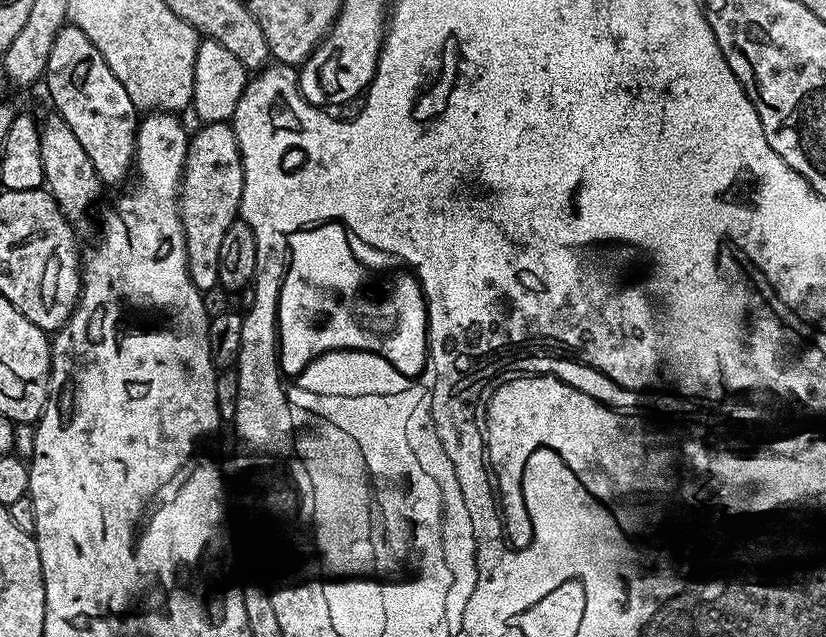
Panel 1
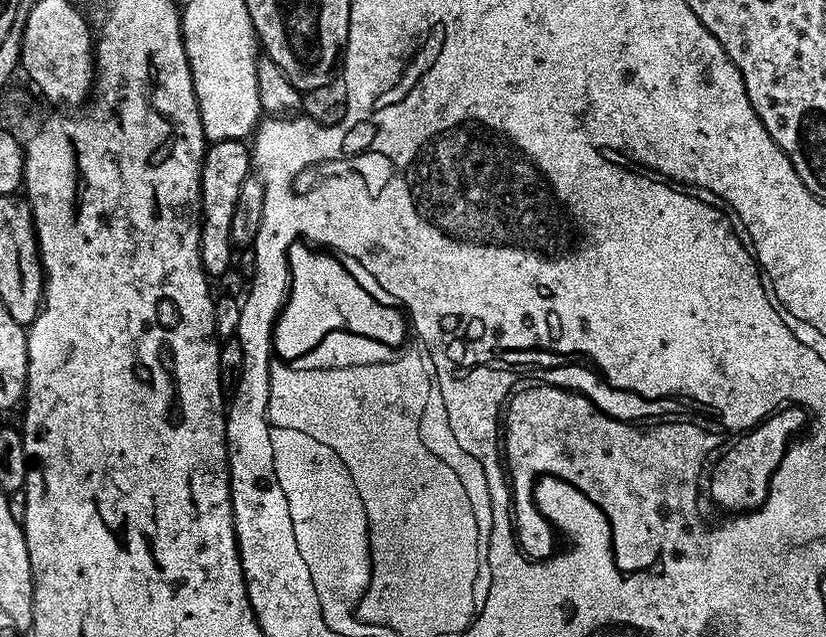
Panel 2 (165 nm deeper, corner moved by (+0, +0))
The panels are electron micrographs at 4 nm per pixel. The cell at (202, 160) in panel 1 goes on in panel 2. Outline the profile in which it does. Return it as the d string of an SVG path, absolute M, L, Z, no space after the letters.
M243 140L209 143L204 154L200 183L200 264L209 277L219 278L234 264L234 245L230 238L230 221L238 203L238 190L250 175L250 148Z

